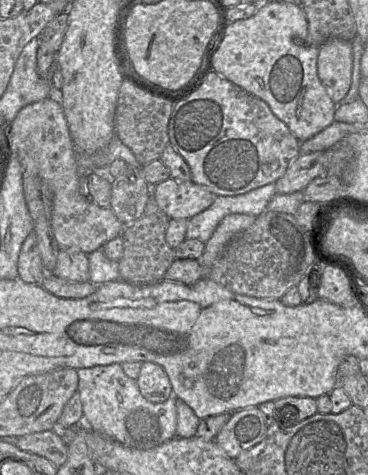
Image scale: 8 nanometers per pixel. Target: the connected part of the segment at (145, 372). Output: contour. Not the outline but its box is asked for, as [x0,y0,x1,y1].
[136,362,173,403]

